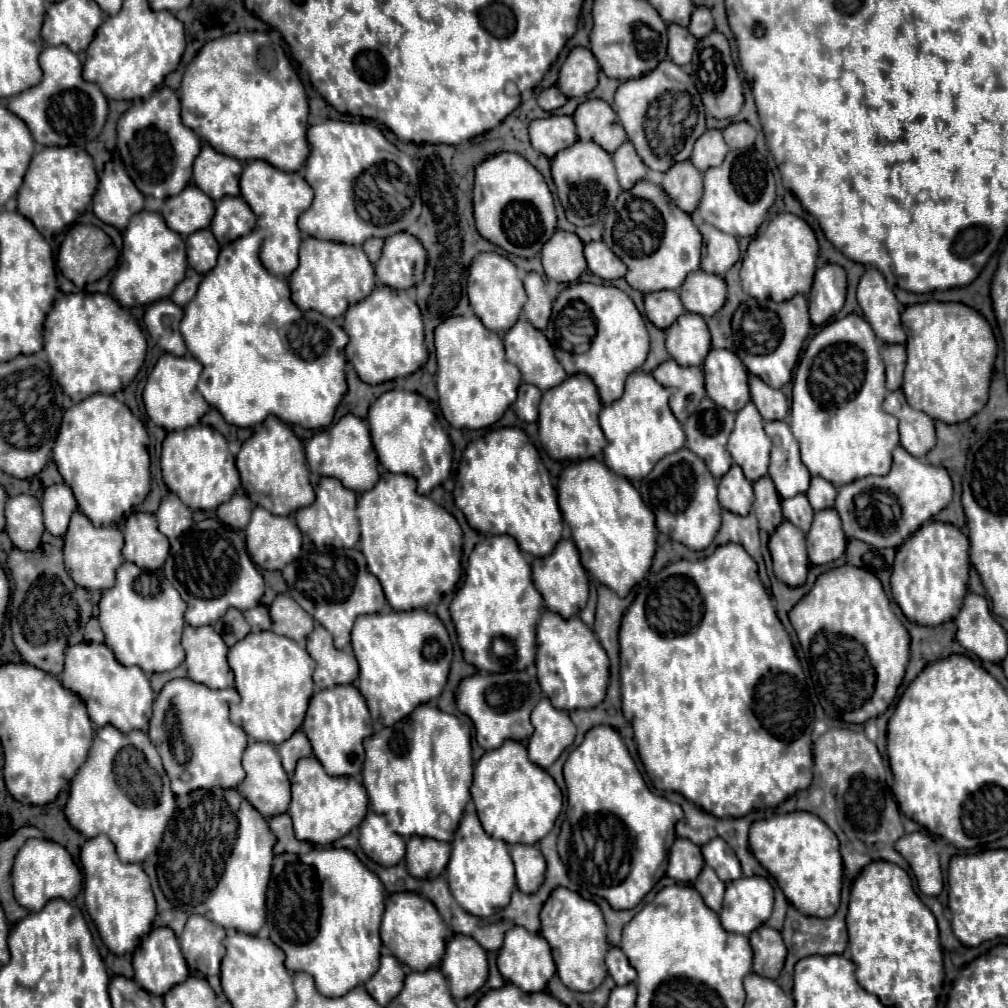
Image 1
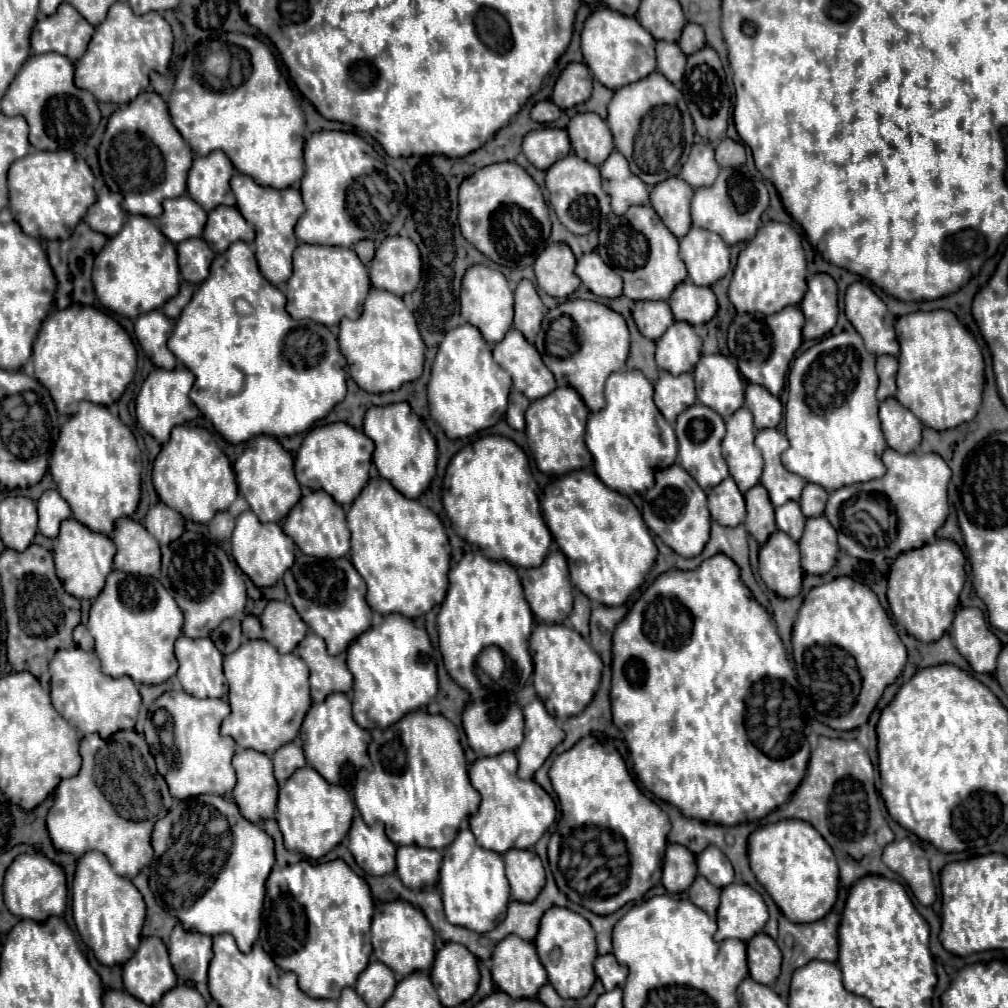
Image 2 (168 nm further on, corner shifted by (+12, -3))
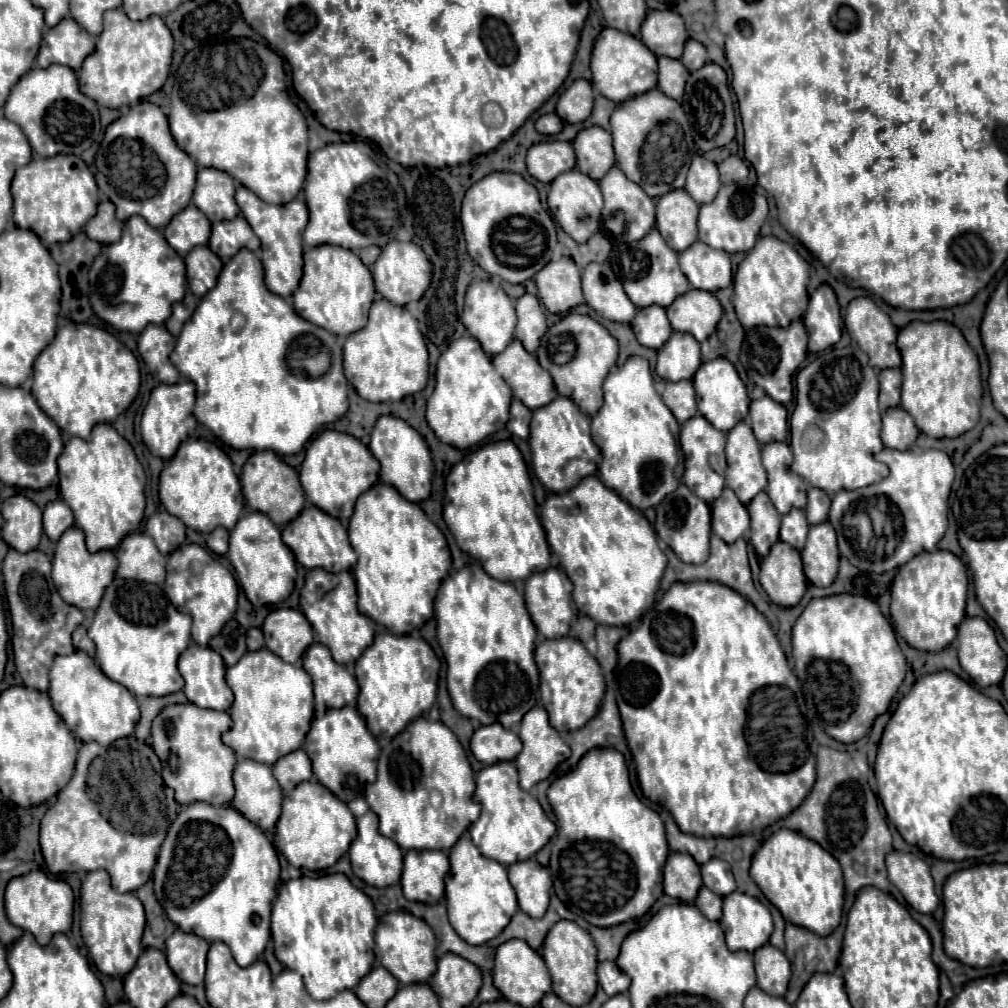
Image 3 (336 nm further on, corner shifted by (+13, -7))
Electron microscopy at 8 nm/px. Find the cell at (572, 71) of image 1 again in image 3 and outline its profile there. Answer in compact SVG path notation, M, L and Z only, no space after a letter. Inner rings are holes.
M579 78L575 80L561 96L557 102L555 112L559 114L559 118L563 118L563 122L581 122L585 118L589 118L591 110L593 110L593 88L589 92L589 82Z

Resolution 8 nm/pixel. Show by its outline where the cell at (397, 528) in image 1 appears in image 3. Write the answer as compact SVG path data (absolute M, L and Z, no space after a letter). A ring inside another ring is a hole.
M375 484L371 490L363 492L355 504L355 512L349 522L349 540L357 552L357 564L353 572L357 580L359 610L377 624L383 624L391 634L411 634L419 630L433 616L437 588L451 568L451 552L443 532L417 504L407 502L393 486Z

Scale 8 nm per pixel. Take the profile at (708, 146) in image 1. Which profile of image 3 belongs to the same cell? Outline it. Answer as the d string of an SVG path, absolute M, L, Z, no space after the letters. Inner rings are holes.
M695 156L689 166L687 182L685 182L685 190L691 194L691 198L695 198L695 202L699 204L711 202L719 186L721 186L721 180L719 180L717 164L707 160L705 156Z

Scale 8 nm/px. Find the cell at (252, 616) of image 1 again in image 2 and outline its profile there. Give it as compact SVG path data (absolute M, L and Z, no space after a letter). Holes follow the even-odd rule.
M246 616L242 620L242 634L246 640L256 640L262 638L262 628L260 628L260 620L256 616Z

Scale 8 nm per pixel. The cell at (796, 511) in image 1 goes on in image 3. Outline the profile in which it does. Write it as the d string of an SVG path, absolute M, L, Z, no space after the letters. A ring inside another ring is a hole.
M795 508L795 510L789 510L783 520L781 520L781 540L795 546L797 550L803 550L805 546L805 538L807 538L807 530L809 530L809 524L807 524L807 518L803 514L803 510Z

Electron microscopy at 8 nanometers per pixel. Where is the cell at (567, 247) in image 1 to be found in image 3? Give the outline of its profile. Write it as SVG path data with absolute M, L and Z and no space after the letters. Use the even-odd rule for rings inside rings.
M571 258L551 260L535 274L539 298L553 314L563 314L583 302L579 268Z

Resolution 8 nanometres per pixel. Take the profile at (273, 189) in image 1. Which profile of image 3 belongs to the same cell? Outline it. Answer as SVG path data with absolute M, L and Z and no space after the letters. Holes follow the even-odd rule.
M239 186L235 192L235 200L249 222L249 226L255 230L255 234L261 240L261 262L265 268L265 284L267 288L283 298L289 298L293 290L299 284L301 278L301 266L303 266L303 246L301 246L301 234L307 226L307 206L303 200L291 200L281 206L267 204L255 196L255 192L247 190L245 186Z

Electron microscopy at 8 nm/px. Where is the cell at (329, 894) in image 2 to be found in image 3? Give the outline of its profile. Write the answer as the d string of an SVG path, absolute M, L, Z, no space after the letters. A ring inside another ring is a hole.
M327 874L319 878L297 878L287 880L279 886L277 898L273 902L271 912L271 944L275 958L303 976L303 984L311 998L329 1000L341 990L351 990L359 984L359 980L371 970L373 956L373 932L377 926L377 916L373 910L373 902L367 894L353 886L353 882L345 874Z

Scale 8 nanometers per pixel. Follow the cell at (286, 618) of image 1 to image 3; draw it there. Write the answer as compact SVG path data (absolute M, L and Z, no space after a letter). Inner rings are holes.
M275 608L263 622L265 646L289 664L297 664L313 642L313 630L301 610Z

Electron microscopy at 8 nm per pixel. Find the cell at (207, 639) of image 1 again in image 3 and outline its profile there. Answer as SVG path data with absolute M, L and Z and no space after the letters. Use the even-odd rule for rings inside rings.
M191 644L179 656L179 672L185 680L183 692L189 702L211 710L231 706L233 692L225 682L225 662L209 646Z

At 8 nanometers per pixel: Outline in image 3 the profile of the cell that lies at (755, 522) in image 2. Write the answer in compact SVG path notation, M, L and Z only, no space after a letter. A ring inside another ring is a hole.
M759 492L749 504L747 504L749 516L751 516L751 532L749 540L759 556L765 556L769 548L779 540L779 522L781 514L771 504L769 496L765 492Z

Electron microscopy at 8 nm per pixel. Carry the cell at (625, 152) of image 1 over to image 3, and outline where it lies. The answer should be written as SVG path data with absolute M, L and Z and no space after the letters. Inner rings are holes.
M613 166L601 180L599 180L605 206L603 206L603 224L607 228L607 238L619 240L623 244L631 244L639 238L643 238L653 226L655 226L655 202L643 192L643 188L635 182L631 182L619 166Z

